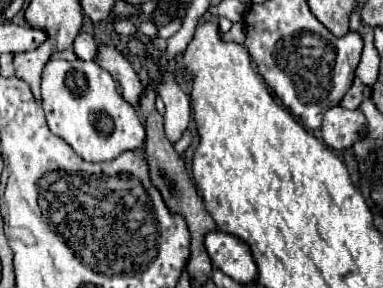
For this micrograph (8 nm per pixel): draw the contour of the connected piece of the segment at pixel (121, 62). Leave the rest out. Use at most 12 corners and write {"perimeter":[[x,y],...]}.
{"perimeter":[[99,46],[95,62],[119,94],[139,108],[145,84],[121,52]]}

